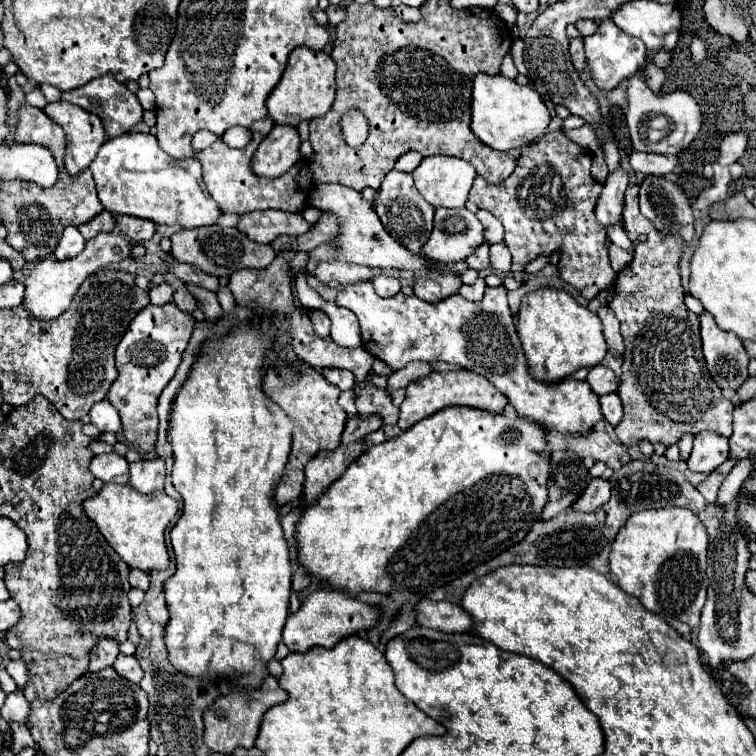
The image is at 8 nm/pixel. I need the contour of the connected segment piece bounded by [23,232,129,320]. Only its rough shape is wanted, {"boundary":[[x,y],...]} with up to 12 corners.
{"boundary":[[99,232],[71,260],[41,260],[25,282],[29,312],[53,320],[95,270],[129,258]]}

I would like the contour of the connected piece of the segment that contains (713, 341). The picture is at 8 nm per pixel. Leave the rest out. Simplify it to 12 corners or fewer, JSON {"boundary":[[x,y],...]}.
{"boundary":[[709,312],[699,320],[703,356],[719,388],[737,390],[749,356]]}

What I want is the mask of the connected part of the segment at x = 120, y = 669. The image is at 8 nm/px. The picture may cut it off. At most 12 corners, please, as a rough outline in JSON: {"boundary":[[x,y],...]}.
{"boundary":[[119,654],[113,668],[139,684],[143,670],[135,656]]}

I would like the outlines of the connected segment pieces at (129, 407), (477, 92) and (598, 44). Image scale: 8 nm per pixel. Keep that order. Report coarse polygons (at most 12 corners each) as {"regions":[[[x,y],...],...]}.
{"regions":[[[171,302],[135,316],[107,398],[125,438],[155,448],[157,398],[195,318]],[[475,76],[471,132],[519,150],[543,136],[549,110],[533,86]],[[605,18],[585,38],[593,84],[613,90],[647,64],[641,40]]]}

